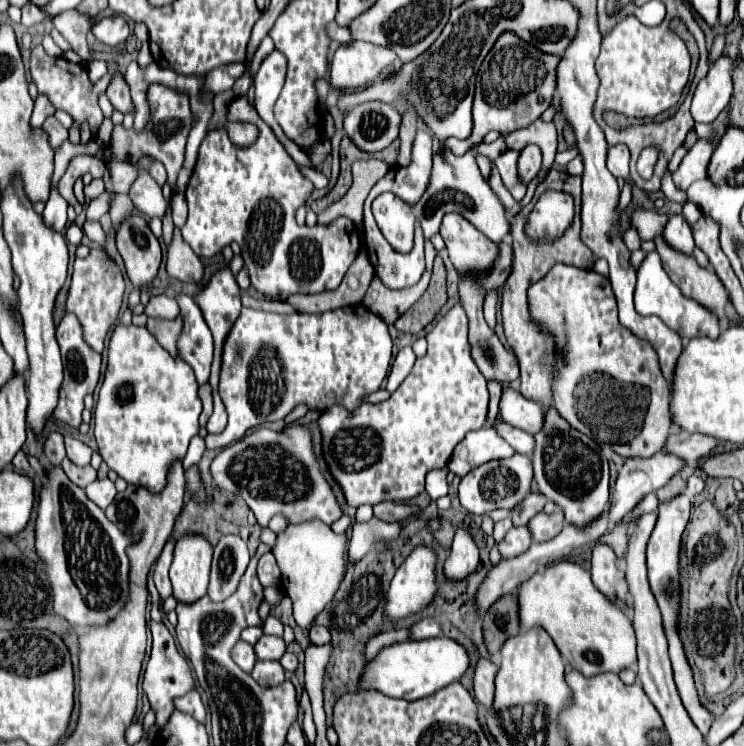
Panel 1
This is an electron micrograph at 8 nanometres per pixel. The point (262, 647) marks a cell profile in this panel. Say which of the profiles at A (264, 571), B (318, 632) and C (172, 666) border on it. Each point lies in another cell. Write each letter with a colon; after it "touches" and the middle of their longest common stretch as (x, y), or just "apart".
A: apart
B: apart
C: apart

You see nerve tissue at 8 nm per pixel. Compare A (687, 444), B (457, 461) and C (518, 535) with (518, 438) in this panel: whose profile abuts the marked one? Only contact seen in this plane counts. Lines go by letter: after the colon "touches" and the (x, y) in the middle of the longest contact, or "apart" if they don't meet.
A: apart
B: touches (504, 438)
C: apart

